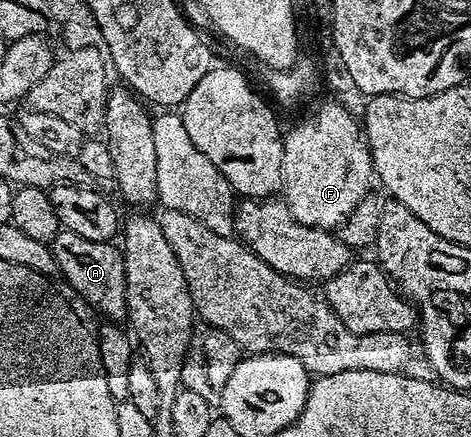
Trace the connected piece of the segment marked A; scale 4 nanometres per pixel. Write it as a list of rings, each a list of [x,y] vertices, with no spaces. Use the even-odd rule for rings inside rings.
[[[65,229],[59,230],[57,237],[52,244],[52,250],[61,278],[66,278],[70,282],[70,287],[83,299],[86,303],[91,303],[100,314],[106,315],[107,320],[122,321],[127,318],[128,312],[126,309],[126,261],[121,250],[114,248],[113,242],[107,241],[97,243],[96,241],[88,241],[84,237],[80,237],[76,233]]]

